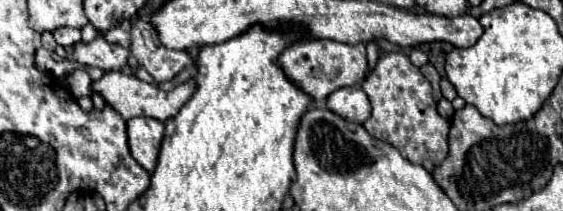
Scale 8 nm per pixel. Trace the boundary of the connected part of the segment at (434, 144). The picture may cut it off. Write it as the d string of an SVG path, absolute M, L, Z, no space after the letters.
M384 53L370 77L362 83L362 91L368 95L372 115L366 119L364 129L394 145L410 163L422 165L426 171L434 171L448 157L448 131L450 121L438 115L432 87L418 67L402 53Z

